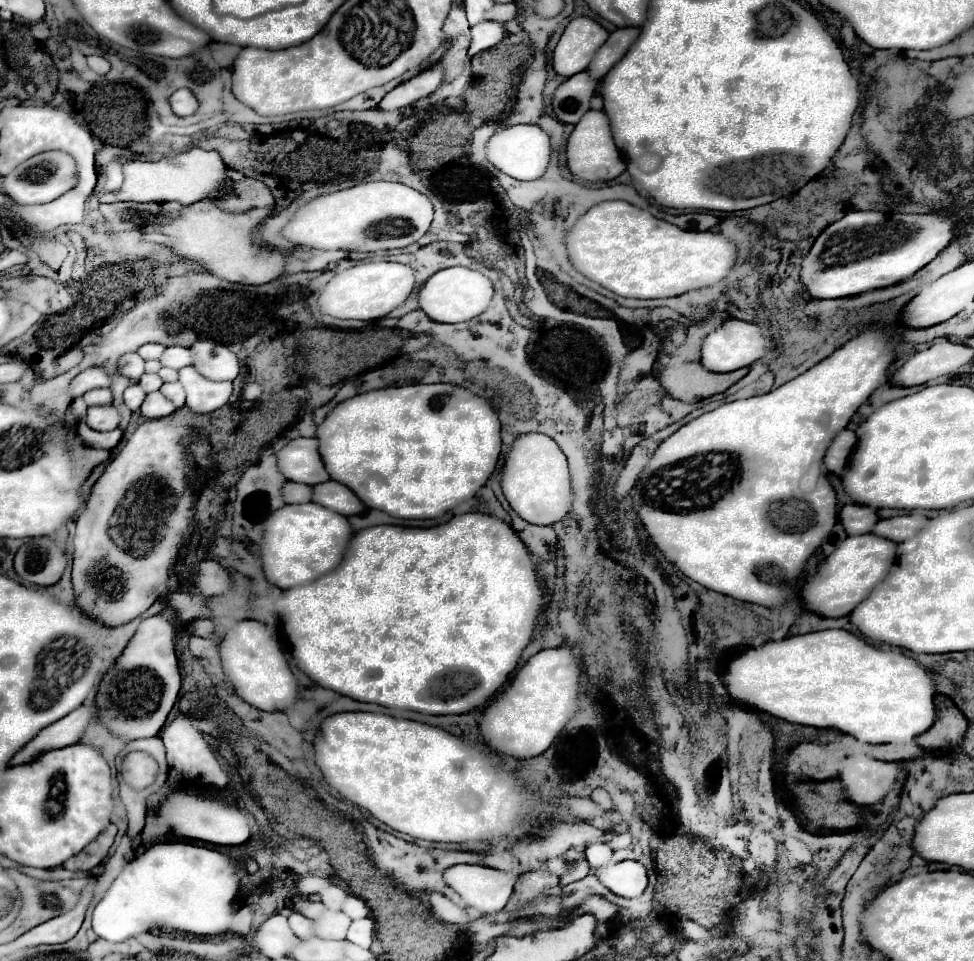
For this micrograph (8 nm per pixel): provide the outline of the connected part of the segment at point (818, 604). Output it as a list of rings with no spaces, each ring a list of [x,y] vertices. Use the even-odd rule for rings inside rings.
[[[876,534],[848,536],[814,574],[808,574],[802,588],[806,608],[818,612],[820,616],[848,616],[880,582],[886,580],[896,562],[896,548],[896,542]]]

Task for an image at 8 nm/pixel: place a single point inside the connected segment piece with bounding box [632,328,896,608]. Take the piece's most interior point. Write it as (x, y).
(749, 536)

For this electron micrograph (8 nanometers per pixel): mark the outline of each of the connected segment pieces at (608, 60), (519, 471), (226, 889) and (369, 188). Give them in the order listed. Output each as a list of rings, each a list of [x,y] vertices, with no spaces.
[[[616,28],[610,38],[604,42],[604,46],[600,46],[600,50],[596,52],[596,58],[590,62],[588,72],[592,74],[592,78],[602,78],[608,74],[608,70],[620,62],[620,58],[624,58],[624,54],[630,50],[630,46],[636,42],[636,38],[640,36],[640,28]]]
[[[524,434],[514,442],[512,452],[506,456],[502,472],[502,490],[510,506],[526,522],[538,526],[556,524],[564,516],[568,516],[574,502],[568,458],[552,438],[544,434]]]
[[[186,842],[154,844],[148,850],[144,850],[140,856],[130,860],[124,866],[122,874],[118,874],[112,888],[94,908],[92,928],[100,938],[108,942],[124,942],[128,938],[138,936],[140,932],[150,932],[154,928],[158,930],[172,928],[172,930],[180,930],[180,932],[188,932],[196,936],[226,934],[232,930],[232,922],[236,916],[232,902],[238,894],[238,888],[240,888],[238,864],[226,854],[212,848],[186,844]]]
[[[366,182],[310,200],[284,226],[282,236],[296,246],[318,250],[374,252],[418,242],[432,222],[432,202],[418,190],[398,182]]]

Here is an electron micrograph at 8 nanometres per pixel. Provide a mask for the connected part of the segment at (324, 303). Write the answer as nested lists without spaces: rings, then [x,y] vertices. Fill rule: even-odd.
[[[372,260],[348,268],[336,274],[320,294],[320,310],[334,318],[352,318],[352,320],[378,320],[388,316],[394,308],[402,306],[412,294],[416,284],[414,270],[406,264]]]

